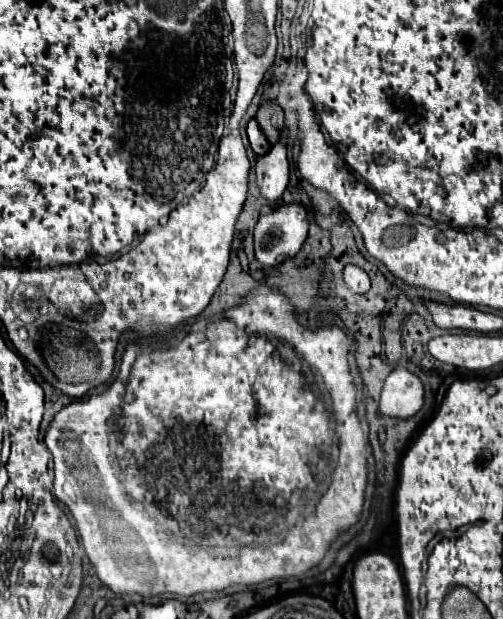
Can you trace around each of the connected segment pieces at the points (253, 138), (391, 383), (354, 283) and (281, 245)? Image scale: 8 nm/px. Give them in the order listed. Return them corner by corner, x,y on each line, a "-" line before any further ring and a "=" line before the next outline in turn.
252,119
252,121
248,123
246,131
248,131
248,139
250,139
250,147
252,147
252,151
254,151
256,155
264,155
264,153
268,153
270,143
266,141
264,133
260,131
260,127
258,127
256,119
=
396,367
384,381
380,411
388,417
408,419
420,411
424,403
424,389
420,379
406,367
=
346,265
342,271
342,281
352,293
366,293
370,289
370,277
356,265
=
290,203
290,205
280,205
276,211
266,213
258,219
256,229
254,229
254,249
256,249
256,259
264,267
276,267
282,261
292,259
300,247
304,245
308,237
308,215
304,205

